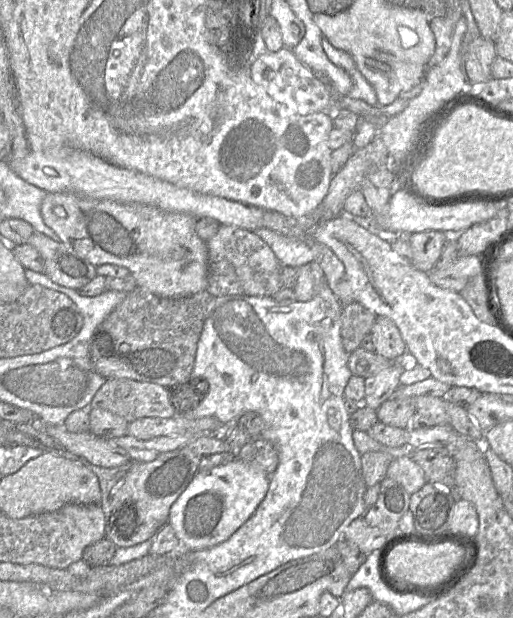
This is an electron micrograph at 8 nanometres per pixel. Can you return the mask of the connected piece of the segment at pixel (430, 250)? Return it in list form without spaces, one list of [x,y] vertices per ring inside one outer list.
[[[424,231],[408,236],[413,253],[412,265],[421,272],[430,273],[440,259],[448,235],[442,231]]]

